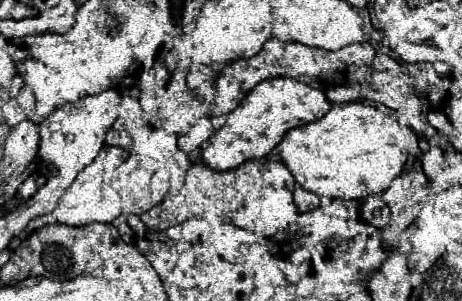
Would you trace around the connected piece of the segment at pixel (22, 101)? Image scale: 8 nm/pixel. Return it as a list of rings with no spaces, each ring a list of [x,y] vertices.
[[[24,86],[24,88],[20,90],[20,94],[16,96],[16,102],[24,108],[24,112],[26,112],[26,114],[32,114],[32,112],[34,112],[36,98],[34,98],[34,94],[32,94],[32,90],[30,90],[28,86]]]

